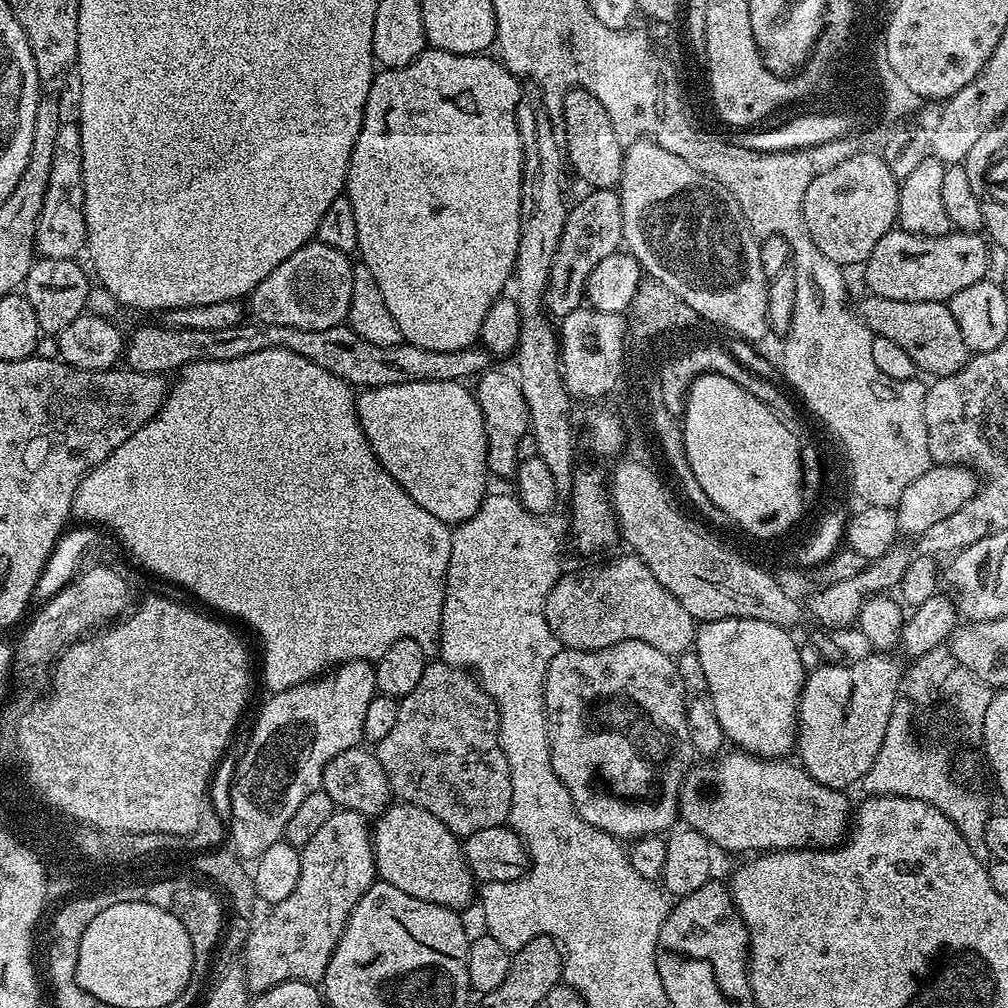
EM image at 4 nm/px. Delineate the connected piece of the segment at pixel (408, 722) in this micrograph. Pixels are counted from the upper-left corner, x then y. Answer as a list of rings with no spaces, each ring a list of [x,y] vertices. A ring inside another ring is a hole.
[[[430,662],[426,666],[426,670],[422,670],[422,678],[419,679],[418,686],[414,686],[414,690],[410,690],[410,694],[399,697],[398,703],[400,705],[398,722],[394,722],[390,734],[386,734],[386,738],[379,740],[374,748],[378,762],[382,762],[382,770],[386,774],[388,785],[392,788],[393,793],[403,803],[417,804],[422,806],[422,810],[430,810],[430,814],[434,814],[434,818],[438,818],[438,822],[446,825],[457,838],[469,836],[478,830],[501,827],[507,821],[512,809],[512,779],[506,762],[506,754],[500,745],[500,710],[491,691],[482,687],[479,680],[467,668],[459,668],[443,662]]]

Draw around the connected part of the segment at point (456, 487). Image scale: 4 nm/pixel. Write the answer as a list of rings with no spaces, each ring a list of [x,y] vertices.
[[[451,380],[450,382],[402,382],[394,386],[363,389],[356,398],[358,422],[362,426],[362,430],[366,434],[380,465],[388,471],[390,478],[394,478],[394,482],[398,482],[398,486],[402,486],[402,490],[406,490],[406,494],[410,494],[410,498],[414,498],[414,502],[418,502],[418,506],[422,506],[422,510],[426,510],[426,514],[434,514],[434,518],[438,518],[442,523],[449,526],[455,526],[460,521],[468,520],[473,516],[489,491],[490,473],[486,462],[486,426],[475,395],[469,389],[467,392],[464,387],[465,385],[459,380]]]

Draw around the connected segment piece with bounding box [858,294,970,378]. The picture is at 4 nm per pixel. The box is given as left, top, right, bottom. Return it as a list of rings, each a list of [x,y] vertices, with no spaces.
[[[865,295],[865,300],[858,307],[858,315],[864,321],[865,326],[875,335],[882,338],[890,338],[897,346],[902,346],[906,354],[916,364],[921,373],[929,372],[929,377],[939,378],[949,376],[962,366],[967,364],[970,353],[966,341],[962,338],[962,330],[958,330],[958,322],[954,322],[954,314],[948,309],[947,303],[931,300],[930,302],[898,302],[894,298],[882,298],[881,296]]]

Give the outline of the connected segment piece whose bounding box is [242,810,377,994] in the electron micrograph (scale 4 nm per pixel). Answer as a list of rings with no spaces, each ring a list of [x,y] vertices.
[[[333,811],[318,834],[306,842],[300,853],[300,877],[298,886],[282,902],[271,905],[268,917],[253,930],[244,944],[244,982],[249,993],[259,994],[278,986],[287,980],[301,980],[307,984],[319,985],[326,974],[326,966],[344,933],[348,916],[354,906],[366,894],[368,887],[377,879],[376,859],[372,853],[372,832],[369,821],[361,812]]]

